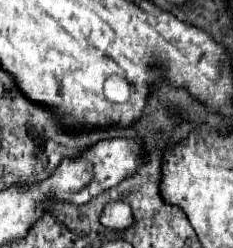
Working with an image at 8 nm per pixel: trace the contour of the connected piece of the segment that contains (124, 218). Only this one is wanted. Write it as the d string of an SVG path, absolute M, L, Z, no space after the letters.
M112 201L104 207L100 223L110 229L128 229L134 223L134 215L128 203L124 201Z

